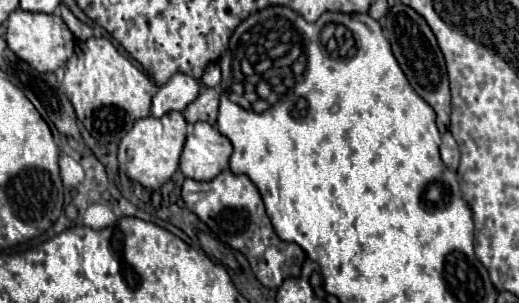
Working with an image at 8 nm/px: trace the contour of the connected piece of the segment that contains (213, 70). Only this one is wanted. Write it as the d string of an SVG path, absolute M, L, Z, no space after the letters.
M209 64L209 66L205 68L205 74L203 74L201 82L203 82L205 86L217 86L217 84L221 82L221 70L219 70L219 66L217 66L217 64Z

